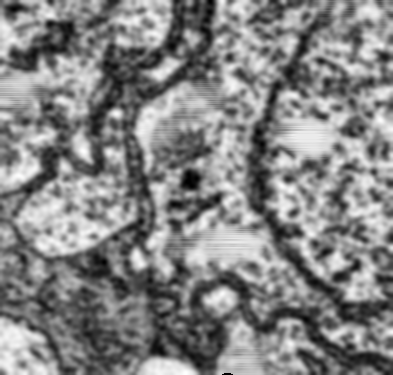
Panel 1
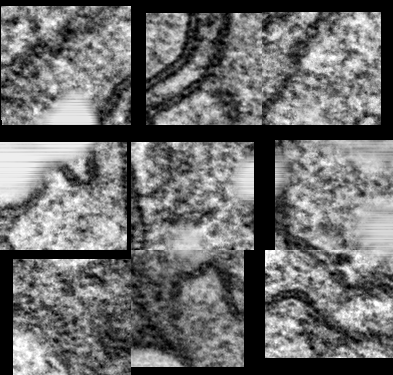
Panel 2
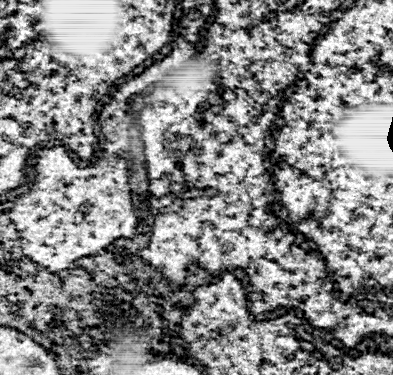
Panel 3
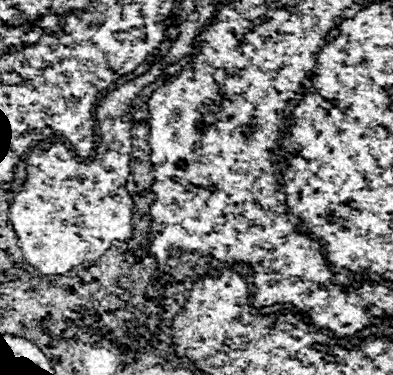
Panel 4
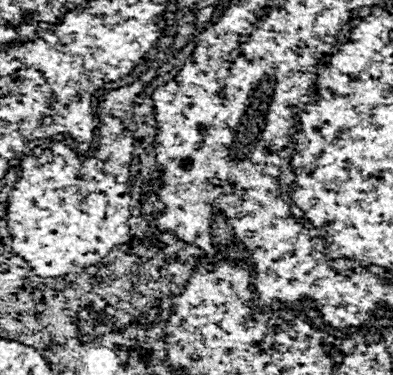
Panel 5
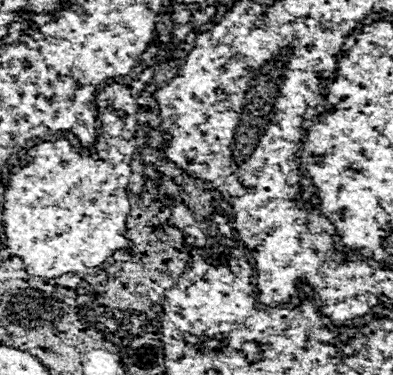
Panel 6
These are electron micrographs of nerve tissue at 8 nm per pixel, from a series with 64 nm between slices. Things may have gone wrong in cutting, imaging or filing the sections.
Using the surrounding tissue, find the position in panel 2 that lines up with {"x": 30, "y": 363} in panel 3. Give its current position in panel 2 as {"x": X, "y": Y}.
{"x": 42, "y": 371}

